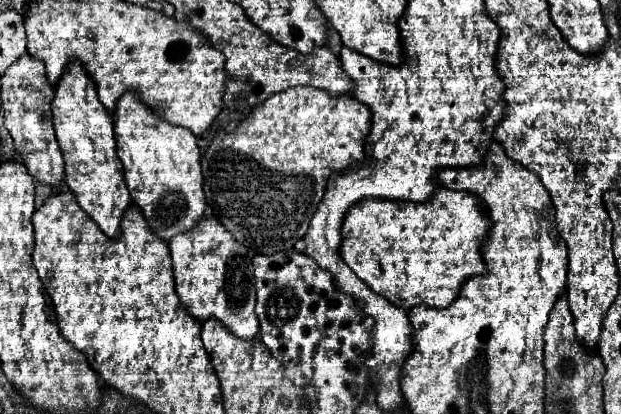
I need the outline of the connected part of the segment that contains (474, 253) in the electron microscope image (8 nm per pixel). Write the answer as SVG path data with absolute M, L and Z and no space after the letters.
M440 188L426 202L392 202L380 198L364 198L354 204L342 224L340 256L376 294L390 300L394 306L410 310L418 304L444 308L452 304L466 278L486 272L480 246L490 230L484 202L468 192Z

